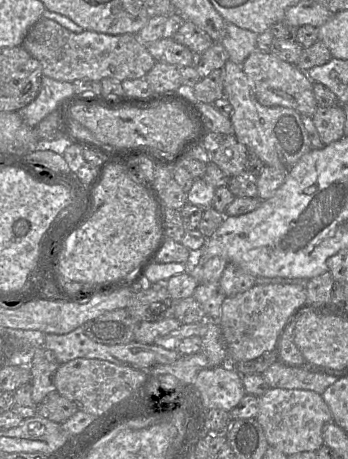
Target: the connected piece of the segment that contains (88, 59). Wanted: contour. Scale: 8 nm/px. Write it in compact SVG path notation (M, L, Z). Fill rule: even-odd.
M42 16L30 27L20 46L40 62L43 75L52 79L73 82L81 79L101 81L104 78L113 78L122 82L124 80L145 78L155 65L157 61L148 51L148 45L142 43L137 34L112 35L89 30L74 33L56 21Z

